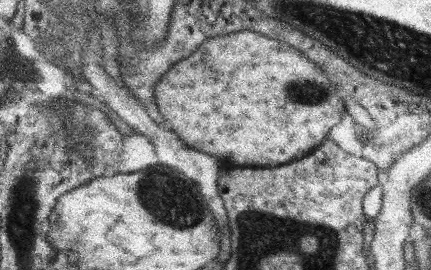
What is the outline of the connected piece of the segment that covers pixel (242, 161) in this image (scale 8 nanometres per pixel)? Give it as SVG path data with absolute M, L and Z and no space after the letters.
M242 30L208 39L190 57L178 61L155 85L154 99L160 115L188 147L236 167L282 165L310 153L345 113L342 94L316 67L290 45Z

